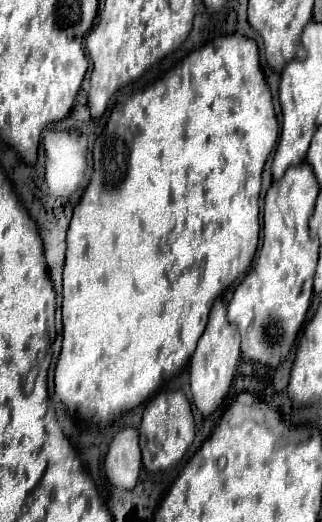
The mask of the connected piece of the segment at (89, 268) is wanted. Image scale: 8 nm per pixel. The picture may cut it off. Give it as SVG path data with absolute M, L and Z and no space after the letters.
M234 33L212 39L210 43L194 49L186 55L176 67L150 87L122 97L102 131L102 135L94 143L94 173L92 179L74 209L70 229L68 229L68 251L66 251L66 267L64 267L64 303L62 303L62 323L64 323L64 339L62 351L56 363L56 397L68 407L70 415L82 417L90 423L110 423L122 411L134 409L144 403L148 397L158 393L160 385L174 377L182 367L190 361L196 343L206 327L206 313L214 299L232 285L250 265L256 249L258 249L258 233L260 233L260 183L264 163L278 139L278 121L272 105L272 93L264 81L258 47L252 39Z

